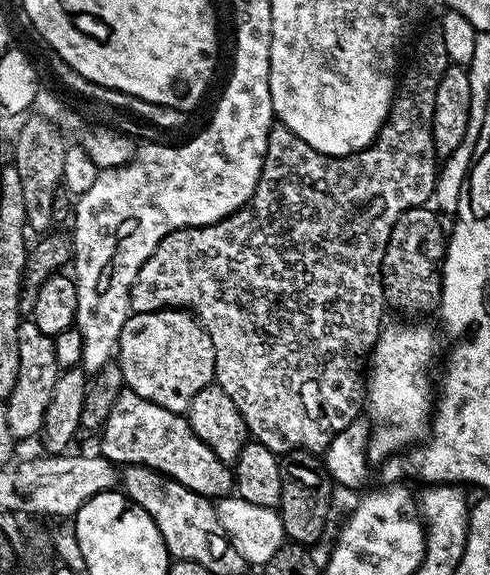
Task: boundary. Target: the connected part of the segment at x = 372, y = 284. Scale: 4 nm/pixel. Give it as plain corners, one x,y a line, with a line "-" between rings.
439,31
425,33
417,45
417,54
413,57
413,66
400,74
395,85
393,106
389,108
389,118
377,133
377,140
366,149
361,149
349,157
328,157
315,147
303,143
299,135
295,135
285,125
274,124
269,130
267,151
263,159
263,171
259,175
259,183
251,195
249,204
236,209
229,217
224,217
214,225
200,225
194,229
177,229
157,244
157,250
139,267
139,275
135,275
135,283
129,292
129,307
133,313
154,313
160,309
184,309
193,314
201,326
207,331
211,343
215,347
215,381
239,407
245,420
246,430
251,431
252,440
263,443
278,455
291,452
292,449
306,449
318,455
324,454
329,448
331,439
339,431
343,431
352,421
358,420
363,409
363,381
357,378
357,369
345,352
352,345
372,347
381,334
383,322
386,320
385,288
381,286
381,264
387,247
387,239
395,227
401,213
414,207
421,207
425,201
434,196
437,188
439,158
433,145
433,112
435,111
435,87
439,79
443,79
443,71
450,64
447,47
443,43
443,35

